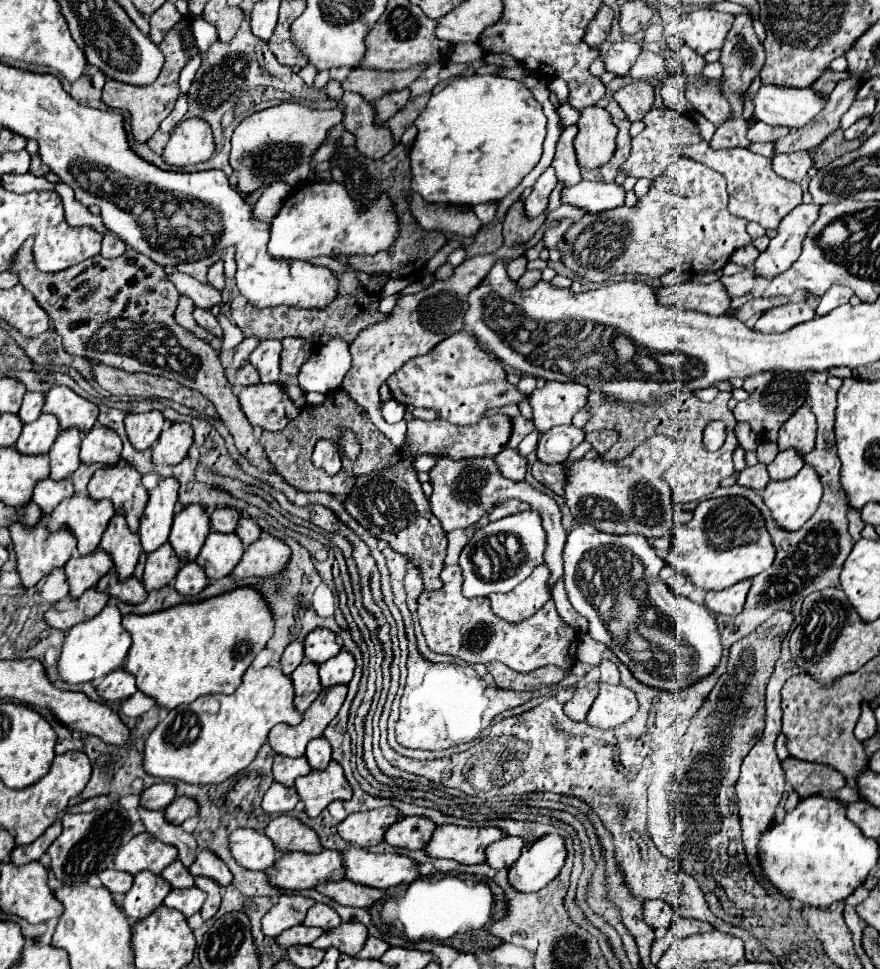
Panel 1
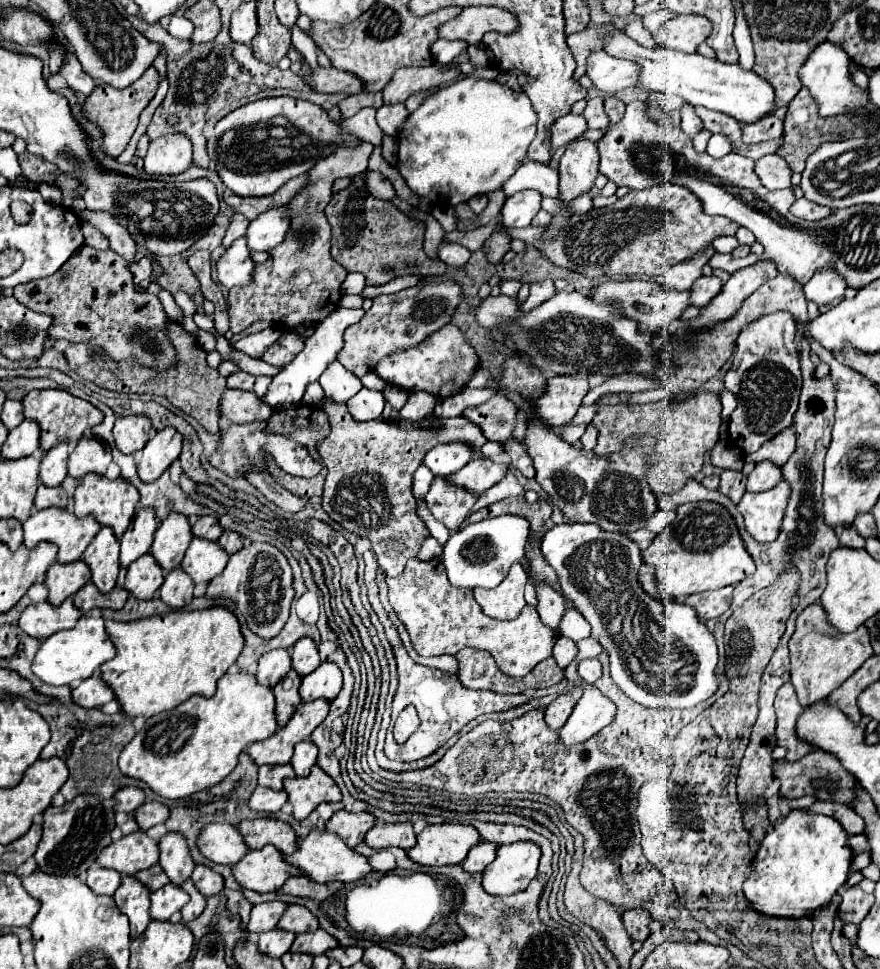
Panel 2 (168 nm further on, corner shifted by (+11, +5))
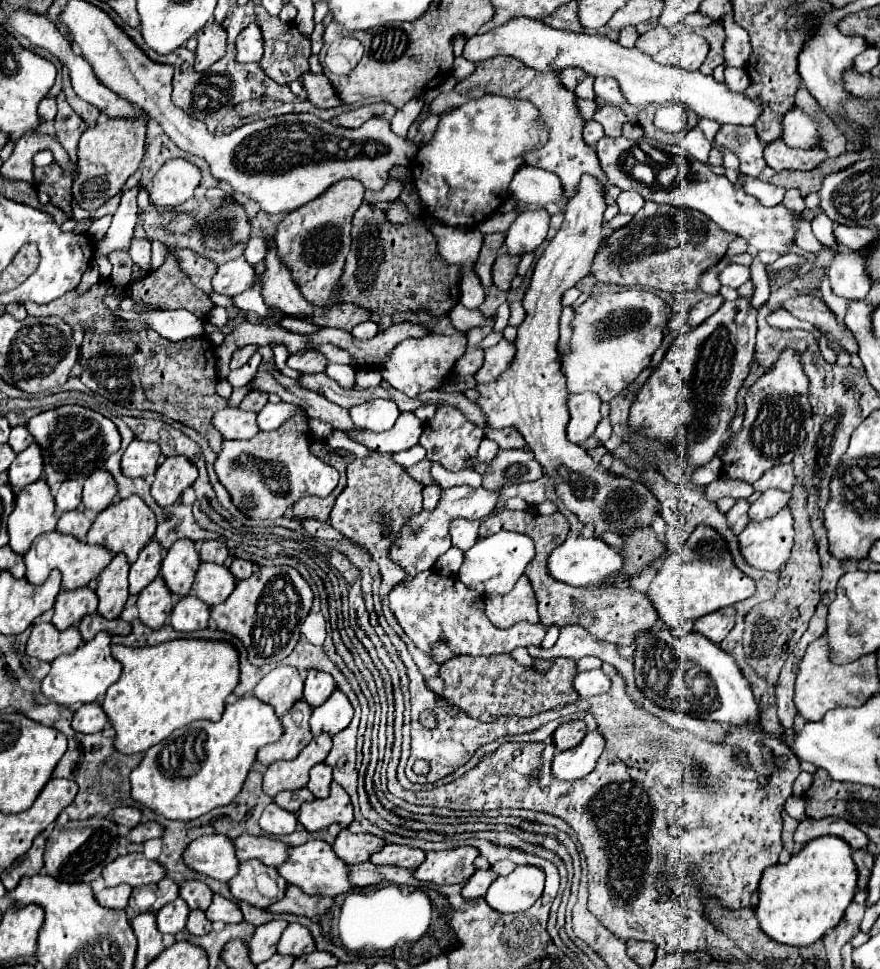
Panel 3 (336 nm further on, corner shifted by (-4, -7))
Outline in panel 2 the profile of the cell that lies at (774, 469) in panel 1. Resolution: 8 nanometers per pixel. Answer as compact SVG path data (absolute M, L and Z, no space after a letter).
M760 461L754 471L748 475L748 487L746 491L768 491L768 487L774 487L782 481L782 471L772 461Z

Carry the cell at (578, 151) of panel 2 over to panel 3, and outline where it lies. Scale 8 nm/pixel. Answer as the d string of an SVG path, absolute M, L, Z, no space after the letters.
M583 175L577 195L565 205L565 221L559 233L551 239L533 269L529 289L523 297L527 317L517 329L515 359L495 381L475 385L475 391L479 393L475 405L481 407L487 427L513 427L523 435L545 475L553 479L557 495L563 499L565 507L579 517L579 521L591 525L597 535L603 531L625 535L635 527L647 527L651 523L659 509L657 499L643 483L607 473L601 465L593 463L581 445L573 445L567 439L565 427L569 421L569 411L565 401L569 393L557 353L559 315L563 309L559 299L563 297L563 291L571 289L579 279L589 275L593 257L603 237L601 223L605 207L603 189L599 183L595 183L595 179L589 175Z

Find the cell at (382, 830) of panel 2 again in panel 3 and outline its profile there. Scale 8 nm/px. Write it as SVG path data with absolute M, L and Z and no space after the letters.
M385 845L381 851L371 855L373 865L393 865L393 867L405 867L415 869L417 863L423 863L425 853L421 849L411 849L403 845Z

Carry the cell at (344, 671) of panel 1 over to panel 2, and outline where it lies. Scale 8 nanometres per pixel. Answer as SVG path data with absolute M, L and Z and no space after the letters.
M322 661L312 673L308 673L302 679L302 687L300 687L300 695L302 701L312 701L312 699L334 699L340 693L342 687L342 671L340 667L336 667L336 663L332 661Z

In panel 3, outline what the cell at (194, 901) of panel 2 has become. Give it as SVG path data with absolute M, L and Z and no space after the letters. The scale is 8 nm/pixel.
M191 911L189 917L187 917L185 929L191 935L205 935L205 933L211 931L211 923L207 923L207 917L205 917L203 911Z

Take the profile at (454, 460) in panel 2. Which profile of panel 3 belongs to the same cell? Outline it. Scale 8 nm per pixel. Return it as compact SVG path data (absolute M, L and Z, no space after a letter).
M483 439L481 447L479 447L479 453L477 453L477 459L479 459L479 461L491 461L491 459L497 455L497 451L499 451L499 447L497 447L495 441Z

